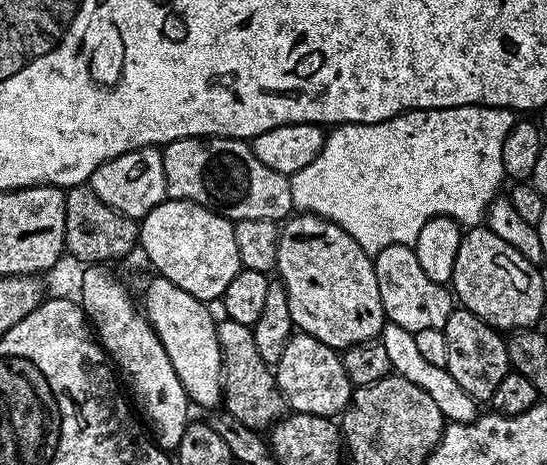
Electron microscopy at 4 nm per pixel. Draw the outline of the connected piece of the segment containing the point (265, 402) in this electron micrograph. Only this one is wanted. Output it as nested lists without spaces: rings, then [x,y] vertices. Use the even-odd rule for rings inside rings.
[[[224,318],[217,326],[217,341],[223,358],[222,406],[233,417],[238,417],[249,429],[266,432],[288,414],[287,398],[275,380],[272,364],[257,353],[257,341],[253,341],[252,328]]]

